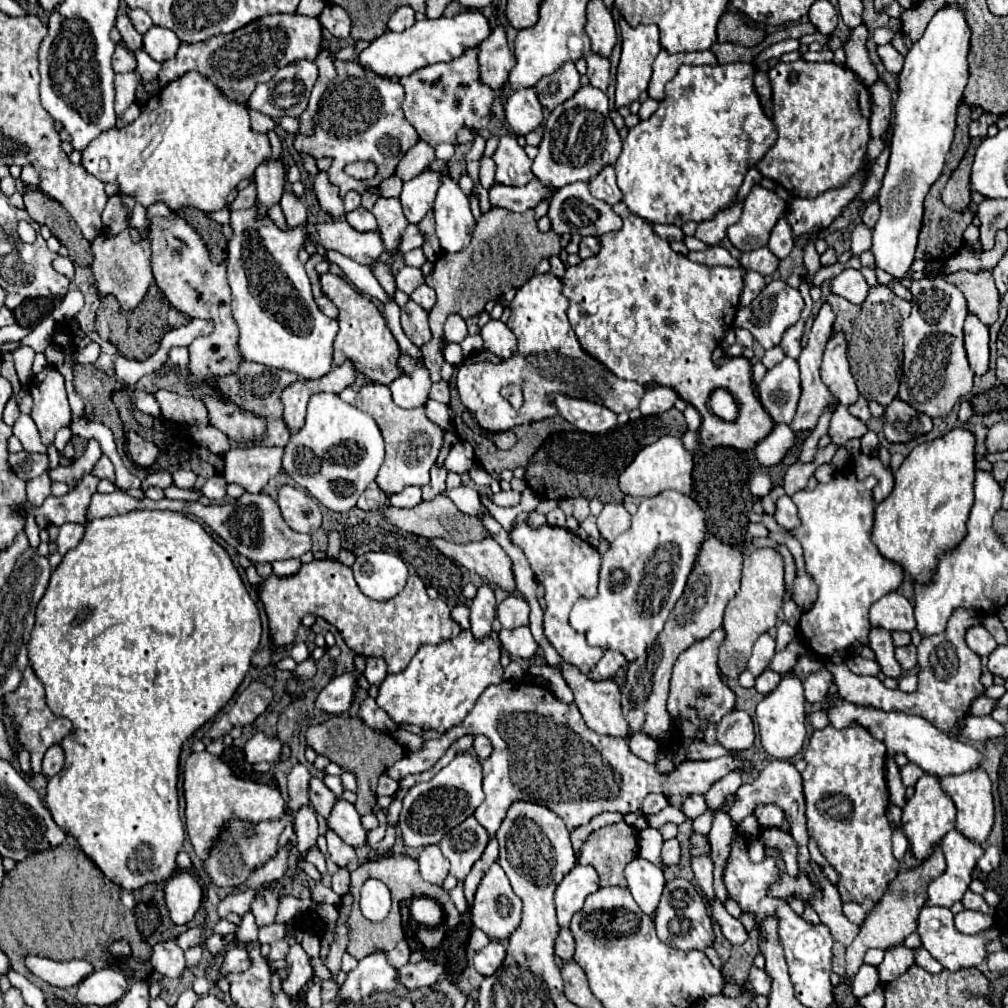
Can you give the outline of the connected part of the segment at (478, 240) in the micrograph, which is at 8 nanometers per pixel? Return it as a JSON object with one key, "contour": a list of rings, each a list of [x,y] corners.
{"contour":[[[490,208],[478,218],[470,246],[454,254],[444,252],[434,262],[432,272],[426,276],[426,284],[436,292],[436,306],[430,310],[432,340],[420,348],[432,382],[442,380],[440,378],[440,368],[444,364],[442,336],[444,336],[446,318],[450,314],[460,314],[462,318],[482,314],[486,302],[494,298],[494,292],[504,292],[502,282],[512,282],[510,276],[512,276],[514,256],[530,258],[530,268],[534,268],[540,262],[540,258],[550,258],[554,254],[560,254],[560,238],[554,232],[546,232],[546,234],[538,232],[534,210],[526,210],[526,214],[514,214],[504,208]]]}

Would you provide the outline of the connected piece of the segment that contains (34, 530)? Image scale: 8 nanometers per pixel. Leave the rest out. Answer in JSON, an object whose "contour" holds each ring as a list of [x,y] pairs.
{"contour":[[[28,510],[28,516],[26,516],[26,528],[24,528],[24,532],[26,532],[26,536],[28,536],[28,540],[30,540],[32,548],[36,548],[36,546],[40,544],[40,538],[38,538],[40,528],[38,528],[36,518],[34,518],[34,514],[32,514],[30,510]]]}

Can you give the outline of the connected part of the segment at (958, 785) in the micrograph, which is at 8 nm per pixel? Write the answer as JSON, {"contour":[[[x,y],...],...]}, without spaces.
{"contour":[[[976,768],[972,772],[964,772],[958,776],[946,776],[940,780],[940,784],[944,792],[948,792],[948,796],[952,796],[956,804],[956,810],[958,810],[956,830],[964,834],[966,838],[970,838],[970,842],[984,844],[994,826],[994,800],[992,800],[992,790],[990,790],[990,778],[984,772],[984,768]]]}

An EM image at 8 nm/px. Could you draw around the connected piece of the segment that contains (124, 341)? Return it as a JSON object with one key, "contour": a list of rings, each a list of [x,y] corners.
{"contour":[[[150,284],[144,304],[140,304],[140,308],[136,308],[134,312],[122,312],[118,300],[114,296],[106,296],[102,298],[100,308],[96,312],[96,332],[100,334],[102,340],[112,342],[128,360],[148,360],[158,350],[162,336],[168,332],[166,318],[170,308],[172,308],[170,302],[166,302],[164,294],[158,290],[156,284]]]}

